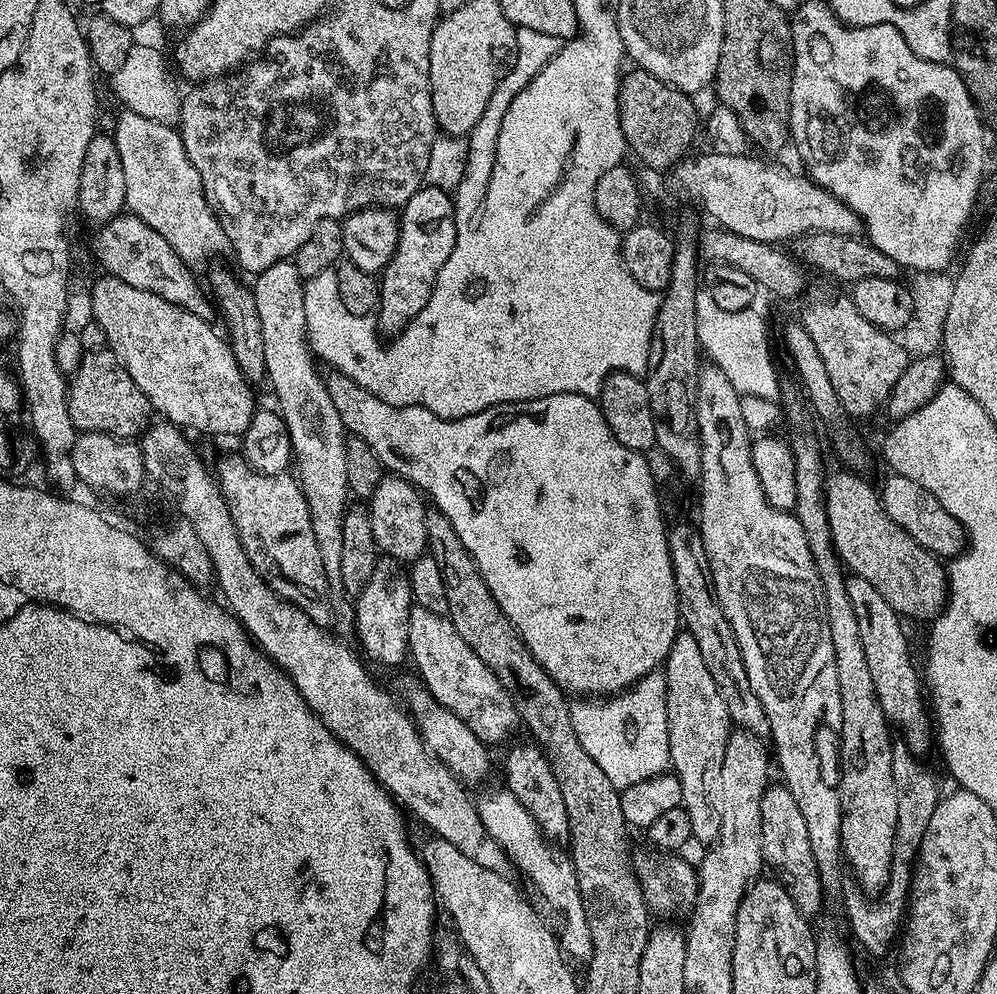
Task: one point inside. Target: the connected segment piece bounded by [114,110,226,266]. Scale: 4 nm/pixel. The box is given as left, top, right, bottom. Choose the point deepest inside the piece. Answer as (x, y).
(162, 188)

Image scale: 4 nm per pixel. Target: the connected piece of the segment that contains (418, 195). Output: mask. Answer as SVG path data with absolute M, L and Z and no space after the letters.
M425 186L418 189L399 209L398 217L397 246L379 277L378 328L391 334L403 332L422 310L422 306L430 302L430 294L442 266L446 266L446 258L450 258L450 250L454 250L456 237L454 200L440 188Z

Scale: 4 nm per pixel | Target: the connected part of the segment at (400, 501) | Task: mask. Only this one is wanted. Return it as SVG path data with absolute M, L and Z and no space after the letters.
M386 474L378 482L374 494L367 501L368 517L377 549L385 556L401 562L411 562L425 555L428 547L426 538L426 500L419 488L395 474Z

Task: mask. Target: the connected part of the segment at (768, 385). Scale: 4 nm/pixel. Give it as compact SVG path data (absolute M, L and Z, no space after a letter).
M700 290L696 294L696 343L699 351L730 380L730 386L741 396L753 396L779 401L780 376L772 361L772 348L768 345L768 328L755 307L727 312L714 306L714 298Z

